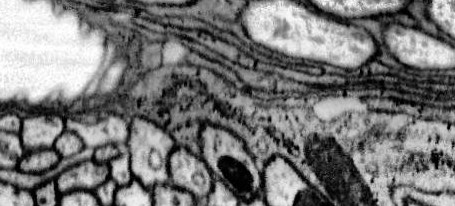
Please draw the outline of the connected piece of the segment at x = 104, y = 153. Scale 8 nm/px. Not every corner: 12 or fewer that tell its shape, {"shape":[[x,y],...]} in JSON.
{"shape":[[108,145],[96,149],[94,161],[108,163],[118,157],[118,149]]}

